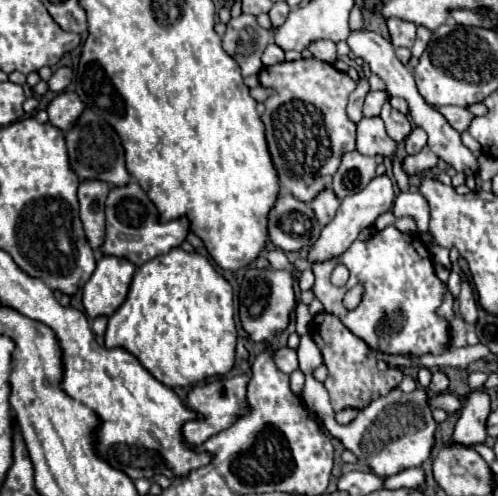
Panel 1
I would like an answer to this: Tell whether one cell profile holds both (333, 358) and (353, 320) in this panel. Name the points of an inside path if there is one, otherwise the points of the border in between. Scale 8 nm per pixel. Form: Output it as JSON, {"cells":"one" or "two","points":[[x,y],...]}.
{"cells":"two","points":[[325,311],[337,316],[350,332],[364,340],[370,347],[370,350],[376,354]]}

